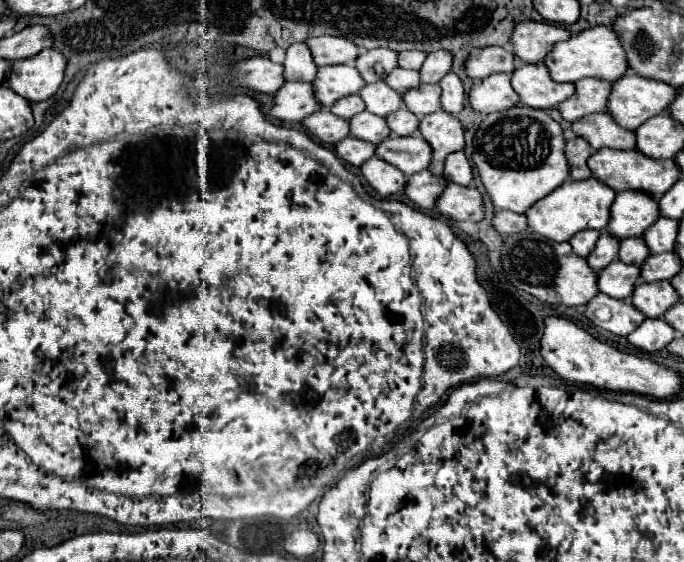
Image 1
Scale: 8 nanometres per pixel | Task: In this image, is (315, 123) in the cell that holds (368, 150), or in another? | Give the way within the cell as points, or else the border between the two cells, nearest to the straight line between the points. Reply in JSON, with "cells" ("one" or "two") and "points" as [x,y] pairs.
{"cells":"two","points":[[334,148],[336,146],[336,143],[339,143],[340,141],[342,141],[342,139],[345,139],[346,137],[350,136]]}

